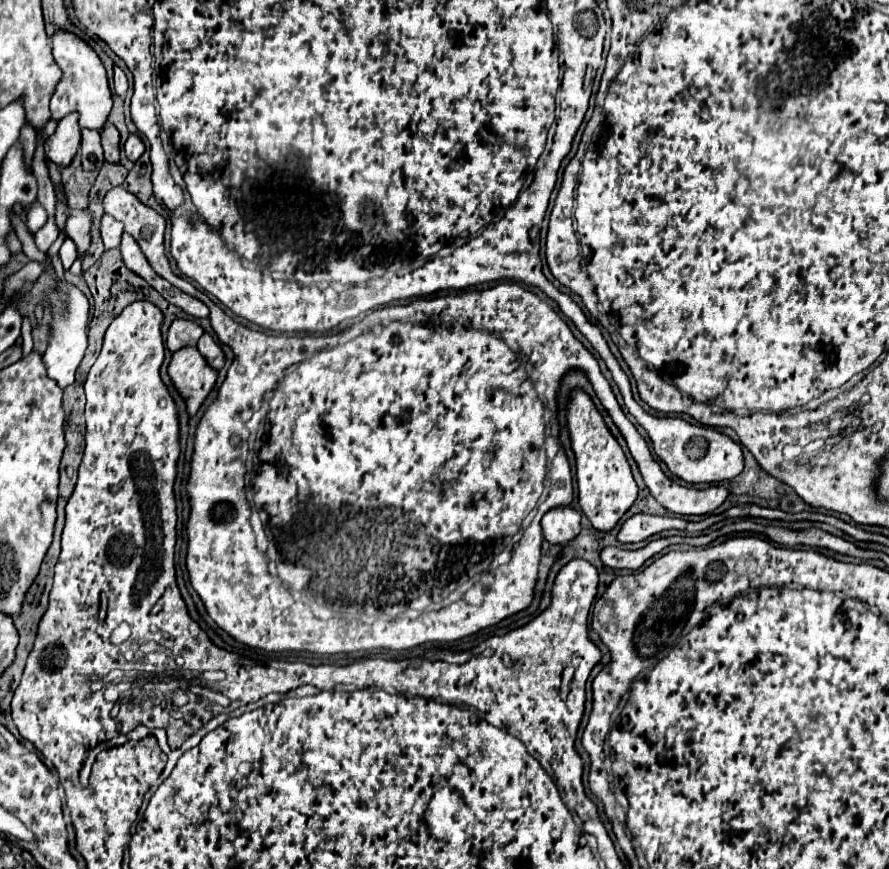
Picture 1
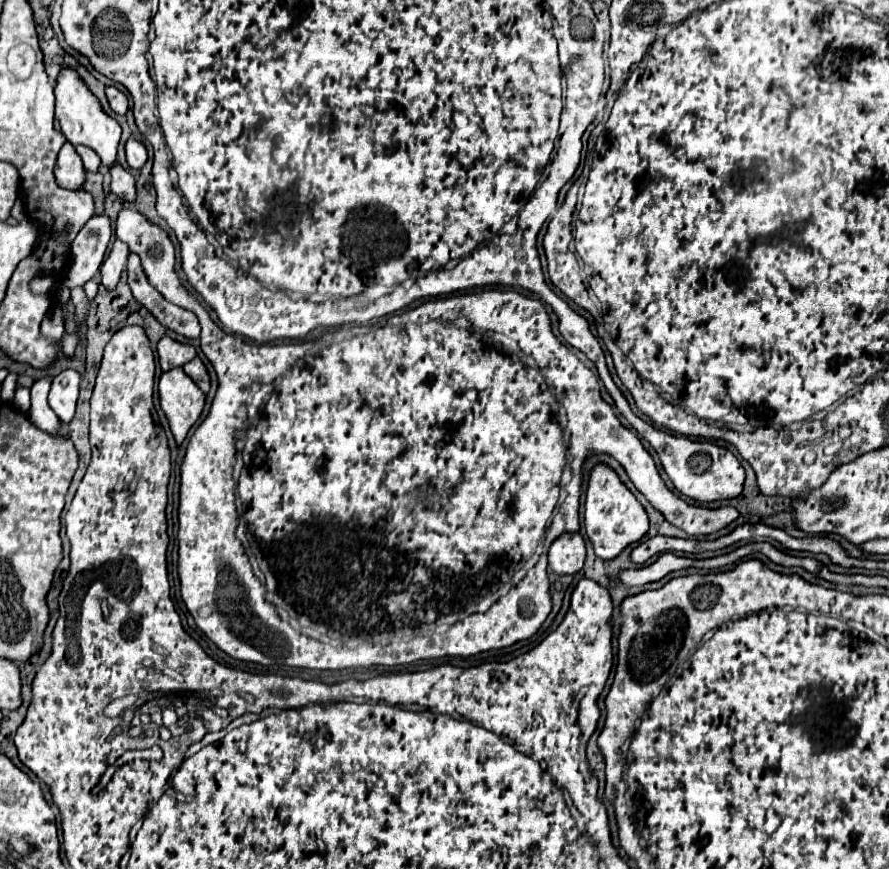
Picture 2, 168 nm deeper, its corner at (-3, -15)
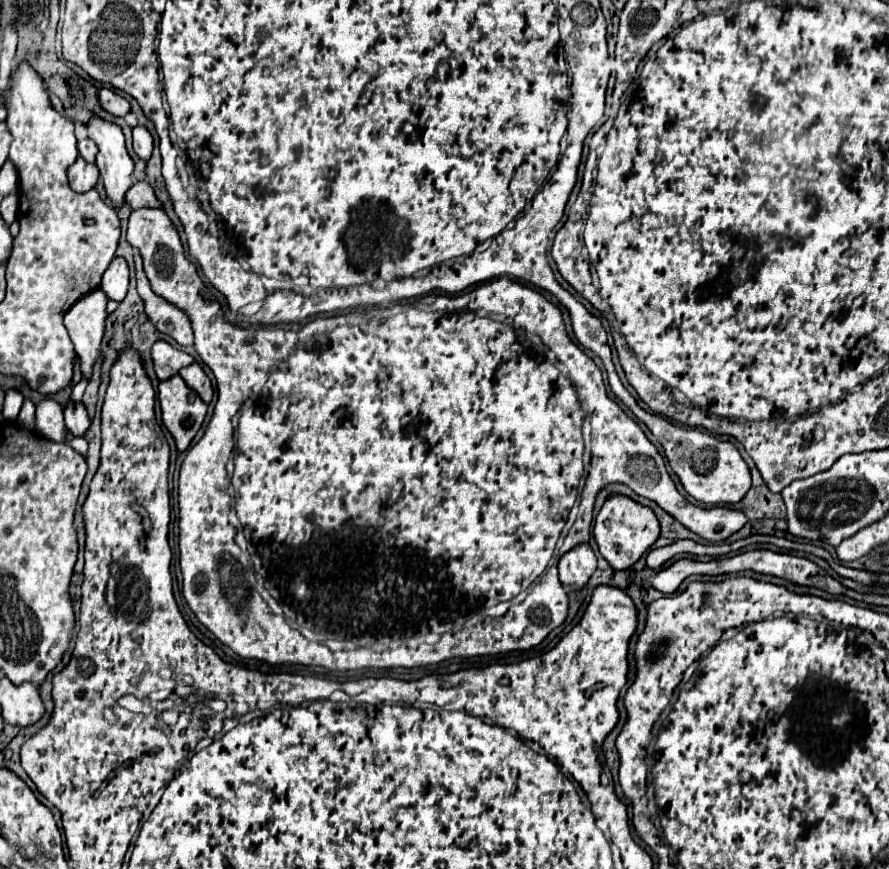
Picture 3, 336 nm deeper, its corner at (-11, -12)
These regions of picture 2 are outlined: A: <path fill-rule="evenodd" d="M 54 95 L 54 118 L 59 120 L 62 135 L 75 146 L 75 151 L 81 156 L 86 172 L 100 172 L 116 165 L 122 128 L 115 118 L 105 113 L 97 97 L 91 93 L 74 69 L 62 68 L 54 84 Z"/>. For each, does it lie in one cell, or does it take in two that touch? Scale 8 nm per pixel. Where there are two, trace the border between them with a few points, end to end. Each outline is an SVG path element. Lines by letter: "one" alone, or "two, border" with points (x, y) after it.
A: two, border (75, 146), (77, 144), (88, 146), (97, 155), (101, 169)

